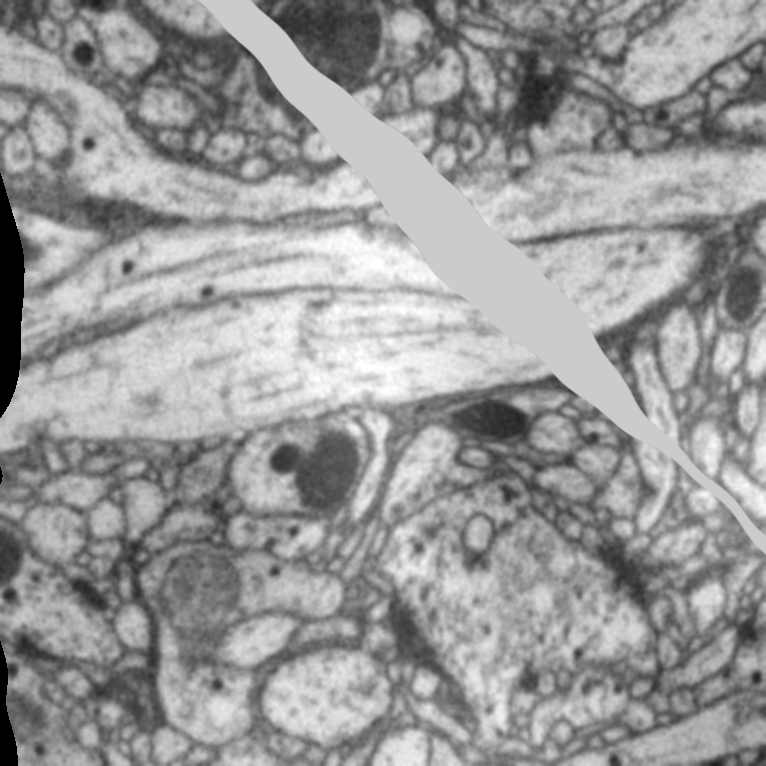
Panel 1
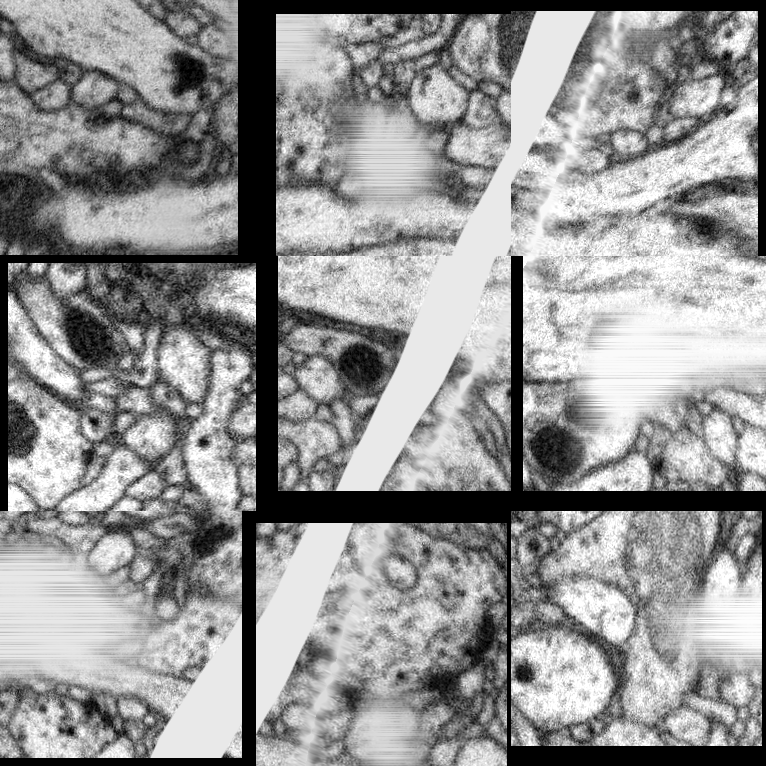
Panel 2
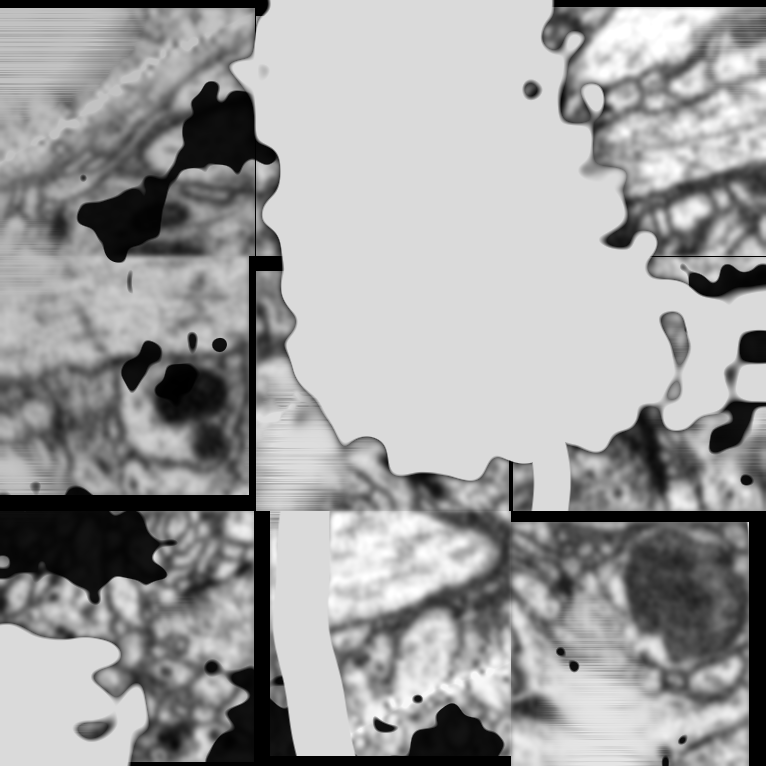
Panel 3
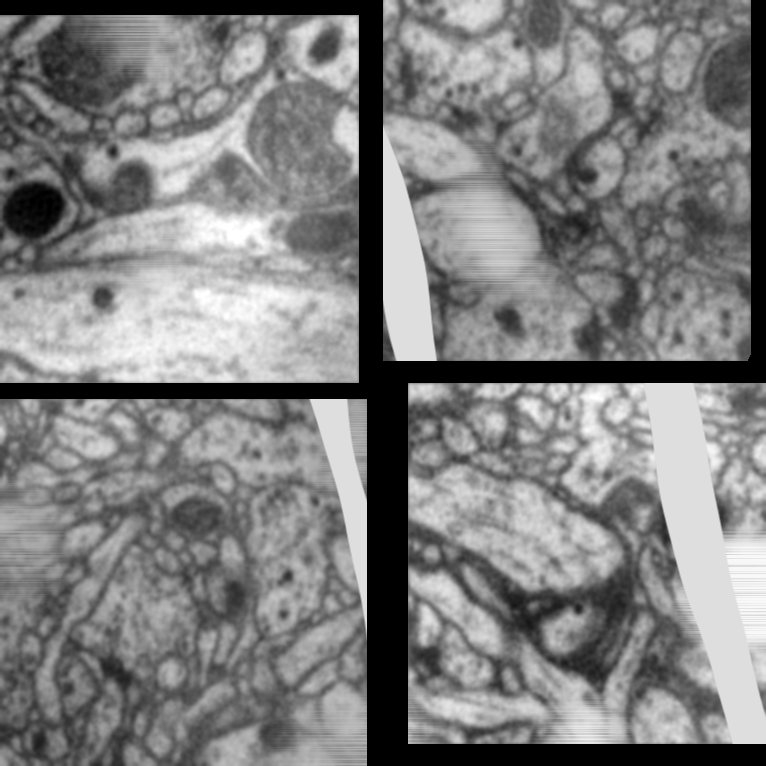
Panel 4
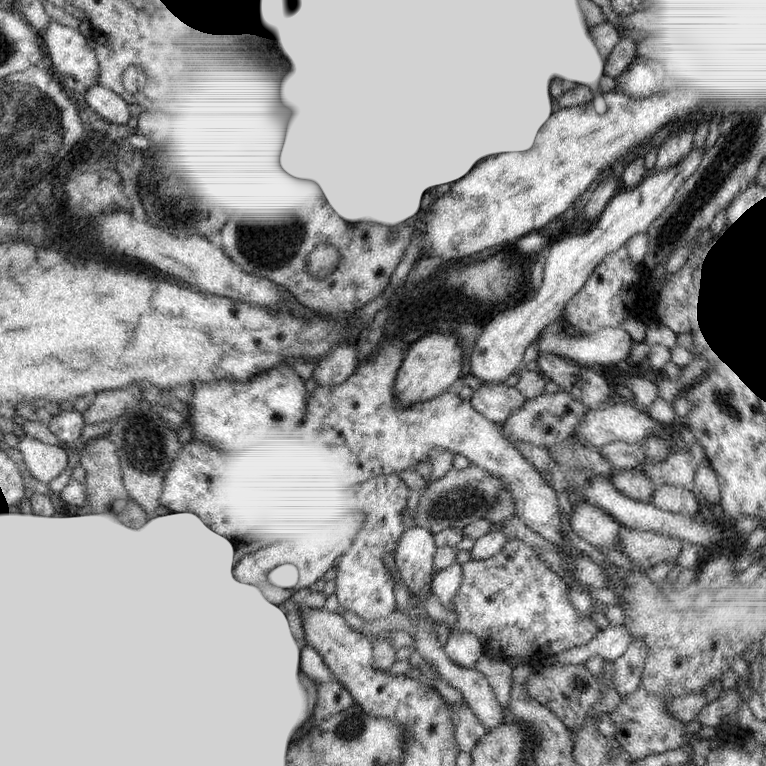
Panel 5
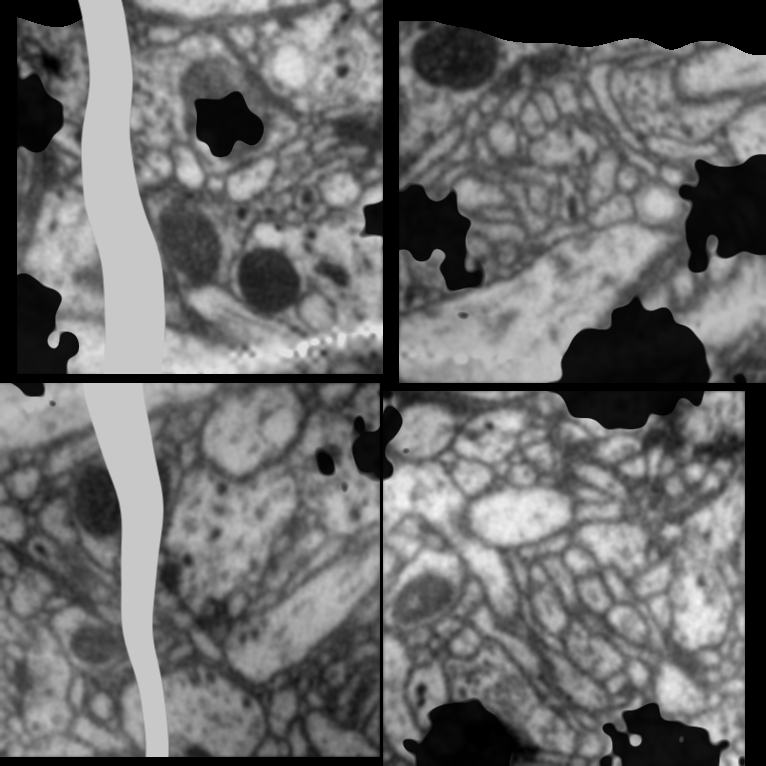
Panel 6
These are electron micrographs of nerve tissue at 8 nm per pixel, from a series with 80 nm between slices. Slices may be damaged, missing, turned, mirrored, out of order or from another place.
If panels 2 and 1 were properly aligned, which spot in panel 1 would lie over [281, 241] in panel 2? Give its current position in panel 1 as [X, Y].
[595, 217]

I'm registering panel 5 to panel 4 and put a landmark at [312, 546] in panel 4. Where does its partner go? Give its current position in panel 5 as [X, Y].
[352, 539]

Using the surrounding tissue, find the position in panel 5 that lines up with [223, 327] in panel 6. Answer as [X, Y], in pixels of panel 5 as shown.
[212, 289]

